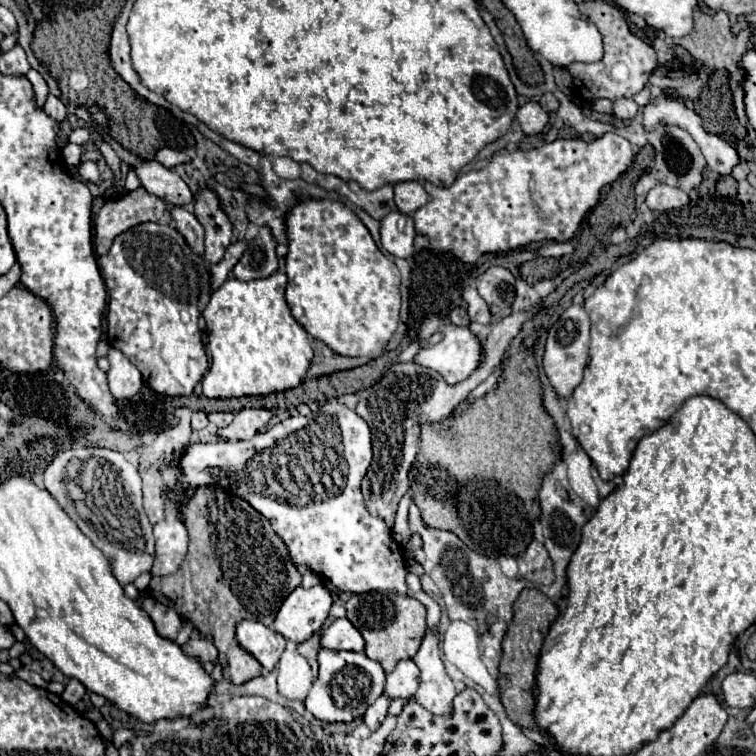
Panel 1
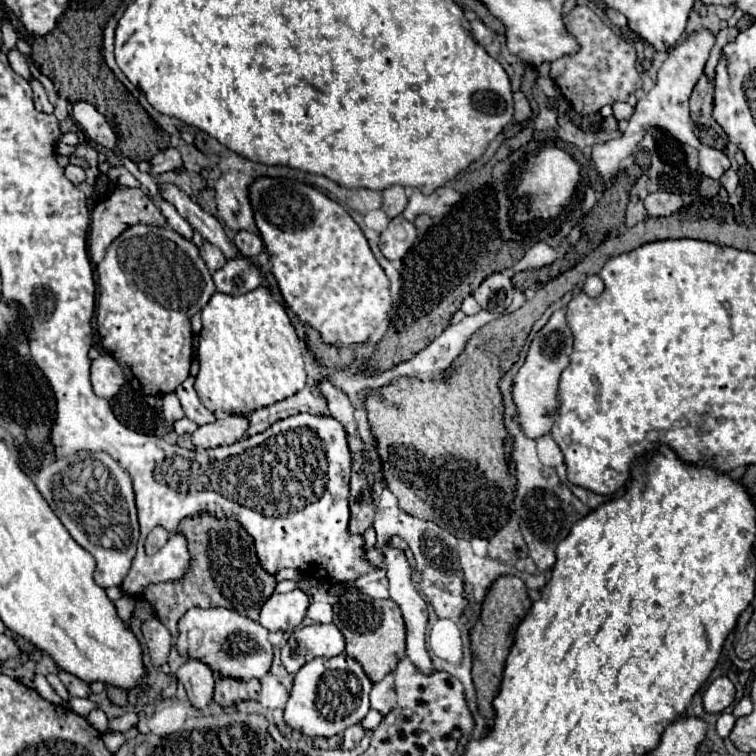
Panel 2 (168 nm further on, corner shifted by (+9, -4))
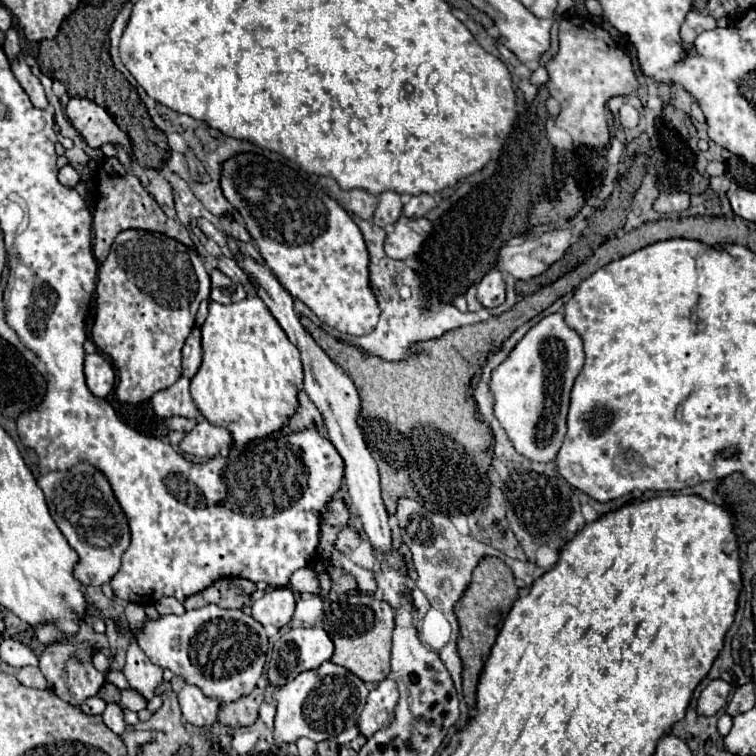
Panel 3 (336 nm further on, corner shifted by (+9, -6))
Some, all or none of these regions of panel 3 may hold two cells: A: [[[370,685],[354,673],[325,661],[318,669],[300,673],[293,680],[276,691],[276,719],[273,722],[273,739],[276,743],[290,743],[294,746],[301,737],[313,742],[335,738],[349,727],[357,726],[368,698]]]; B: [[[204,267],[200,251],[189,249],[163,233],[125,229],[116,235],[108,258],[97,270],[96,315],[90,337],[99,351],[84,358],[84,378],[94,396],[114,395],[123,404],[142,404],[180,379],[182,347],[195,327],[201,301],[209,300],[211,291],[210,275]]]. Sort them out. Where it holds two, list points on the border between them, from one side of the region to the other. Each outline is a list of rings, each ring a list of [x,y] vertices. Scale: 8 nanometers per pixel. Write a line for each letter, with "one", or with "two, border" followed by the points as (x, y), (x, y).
A: one
B: two, border (98, 351), (109, 360), (115, 370), (116, 381), (112, 389), (113, 394)

